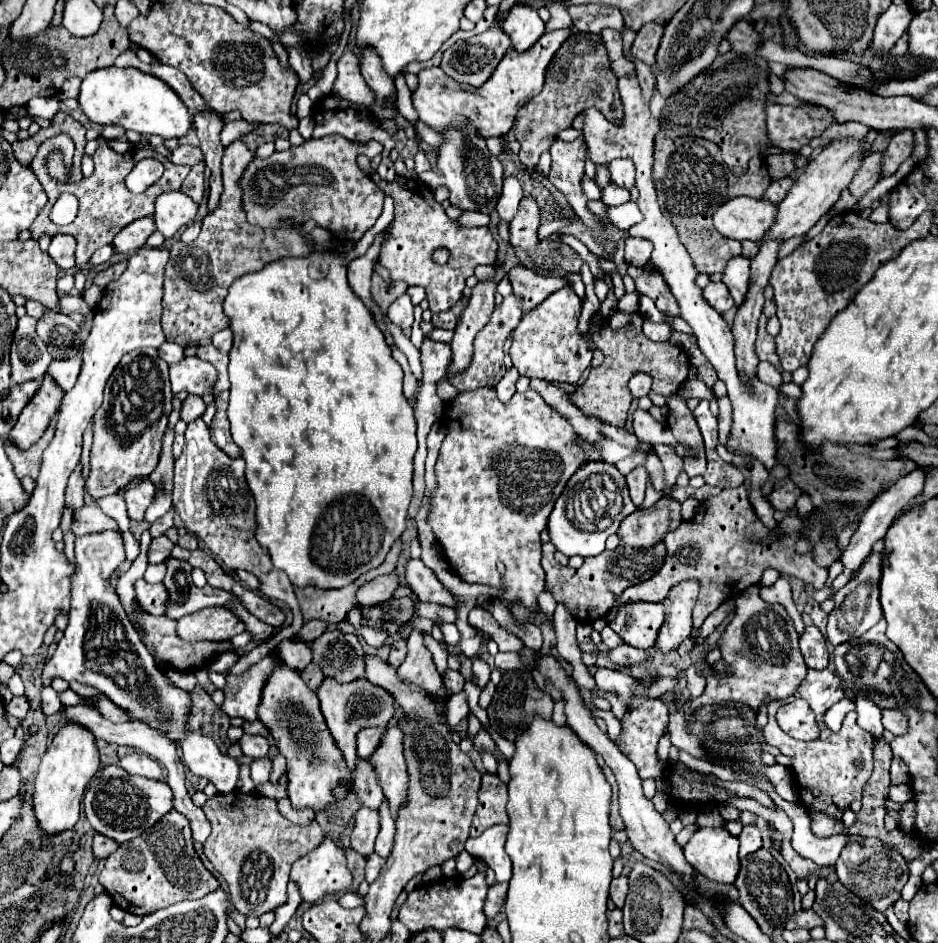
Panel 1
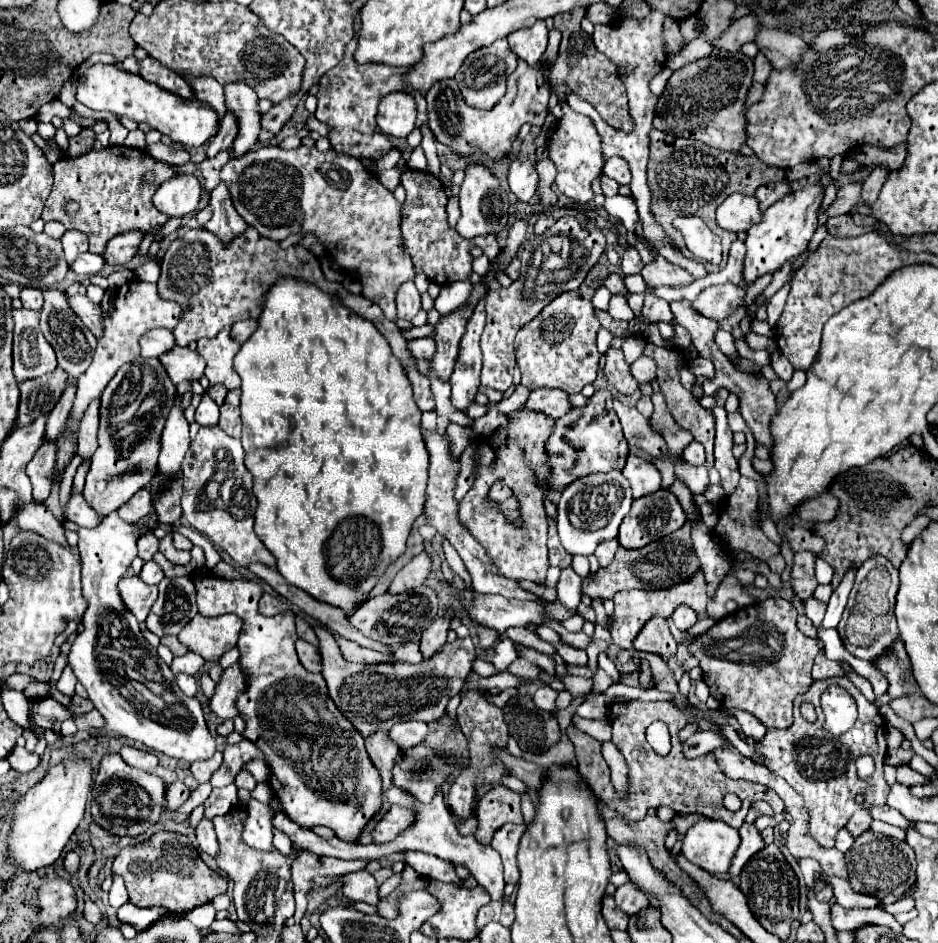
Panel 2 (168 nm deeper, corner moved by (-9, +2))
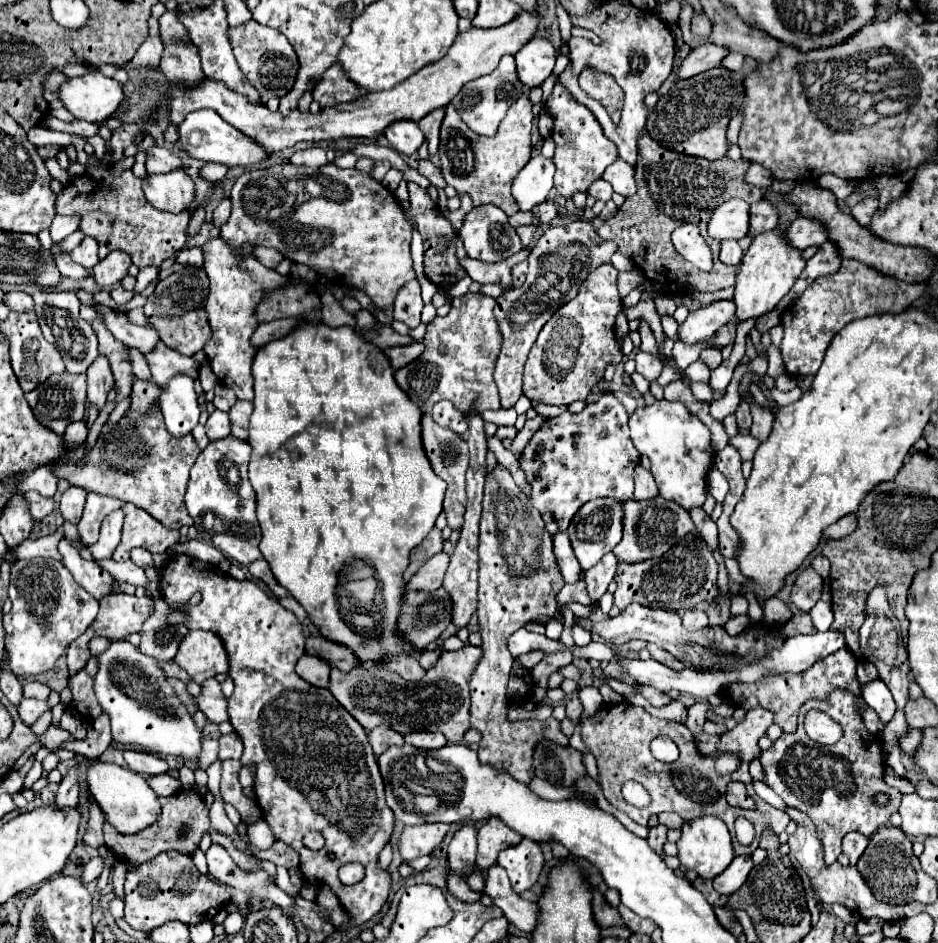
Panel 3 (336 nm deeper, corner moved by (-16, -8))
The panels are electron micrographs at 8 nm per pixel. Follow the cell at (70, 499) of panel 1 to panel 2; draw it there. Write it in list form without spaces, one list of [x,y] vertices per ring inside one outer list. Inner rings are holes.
[[[99,398],[93,400],[93,404],[89,404],[83,420],[81,420],[81,428],[79,428],[79,454],[85,458],[93,456],[93,452],[97,450],[97,426],[99,426]]]

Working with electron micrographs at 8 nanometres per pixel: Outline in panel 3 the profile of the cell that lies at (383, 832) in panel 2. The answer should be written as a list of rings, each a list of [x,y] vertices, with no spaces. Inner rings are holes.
[[[414,824],[404,826],[400,834],[398,852],[402,860],[412,860],[424,854],[430,854],[446,836],[448,826],[444,824]]]

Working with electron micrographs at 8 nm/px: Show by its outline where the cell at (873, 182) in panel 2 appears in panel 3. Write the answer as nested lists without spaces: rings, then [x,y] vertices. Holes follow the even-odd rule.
[[[864,198],[852,208],[852,216],[858,218],[862,226],[868,226],[876,210],[878,210],[878,198]]]

